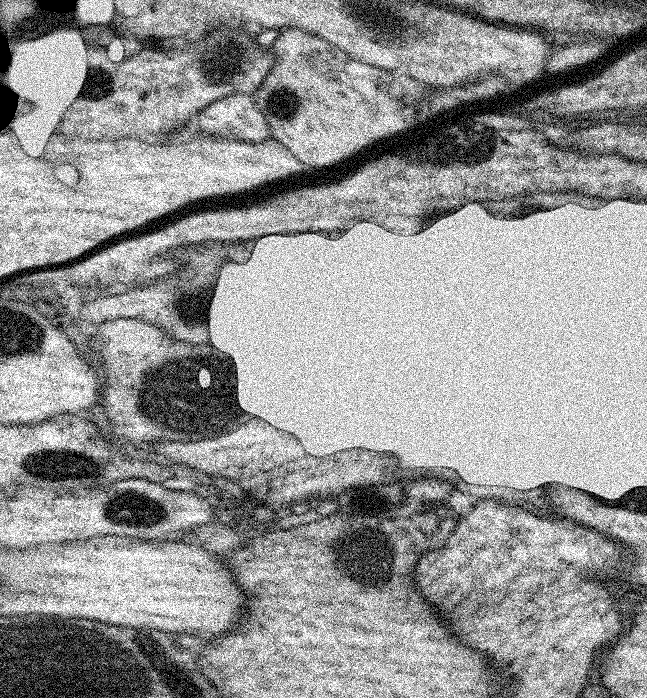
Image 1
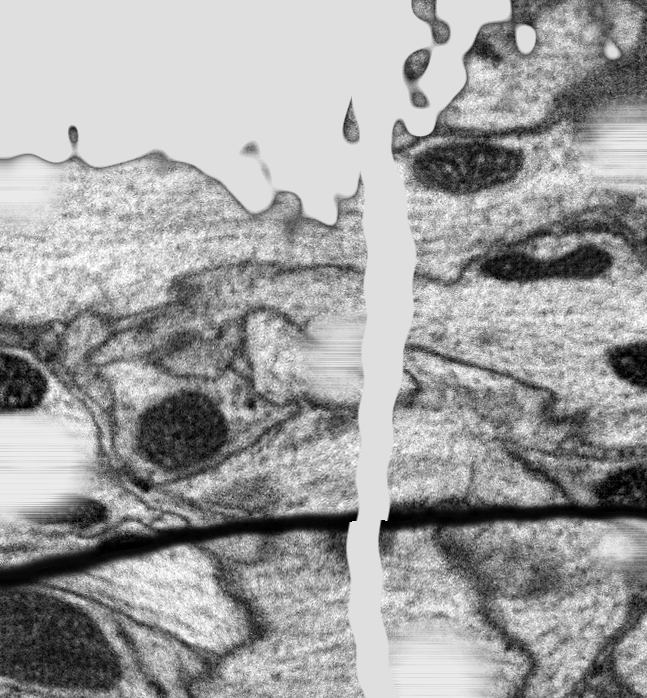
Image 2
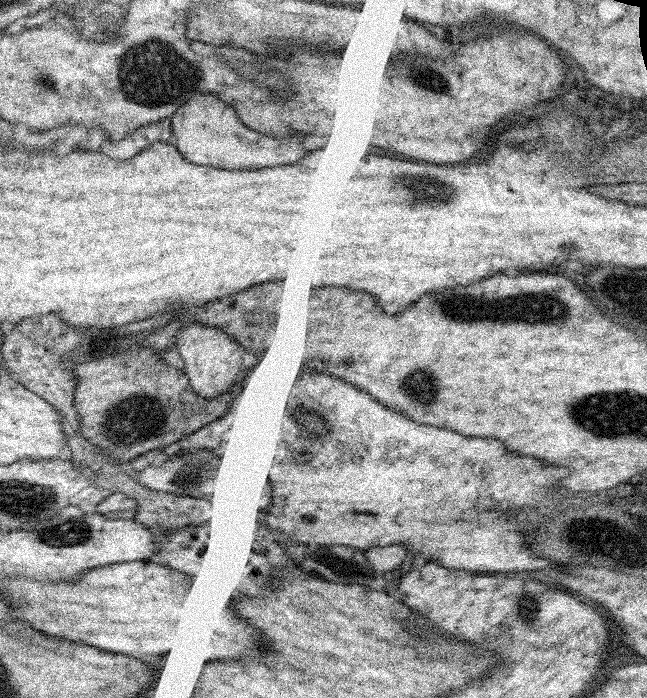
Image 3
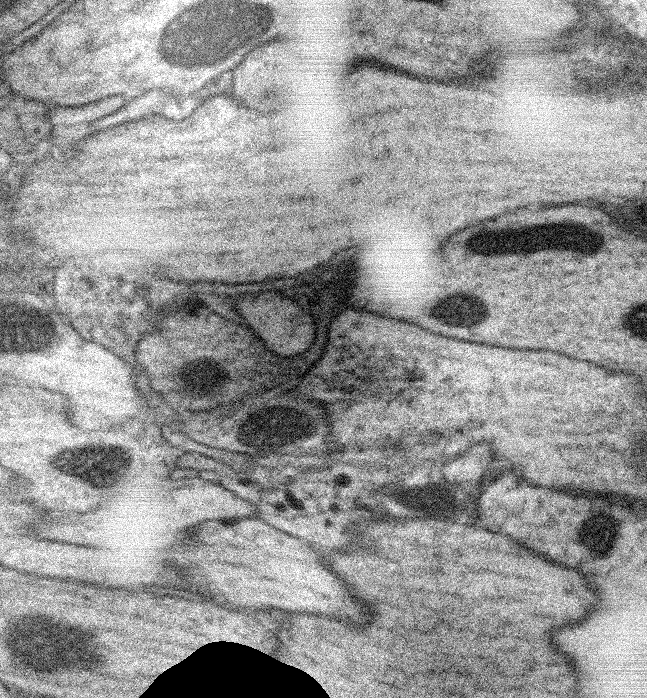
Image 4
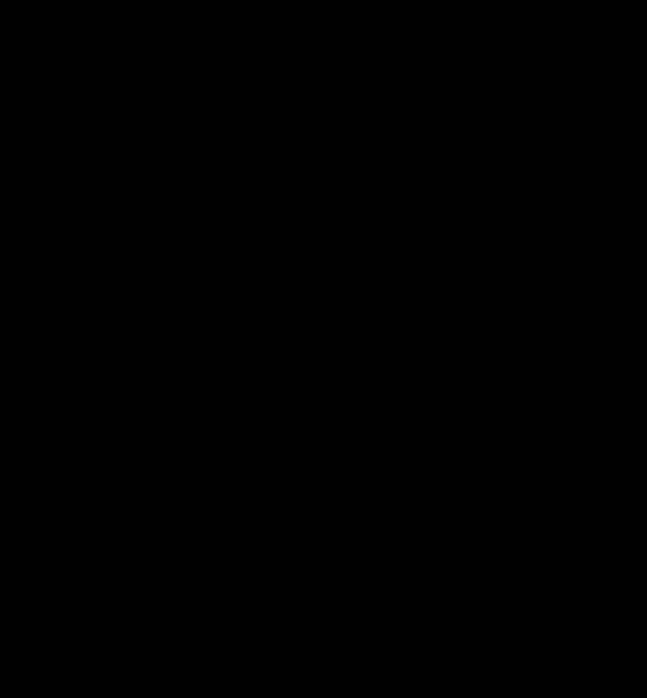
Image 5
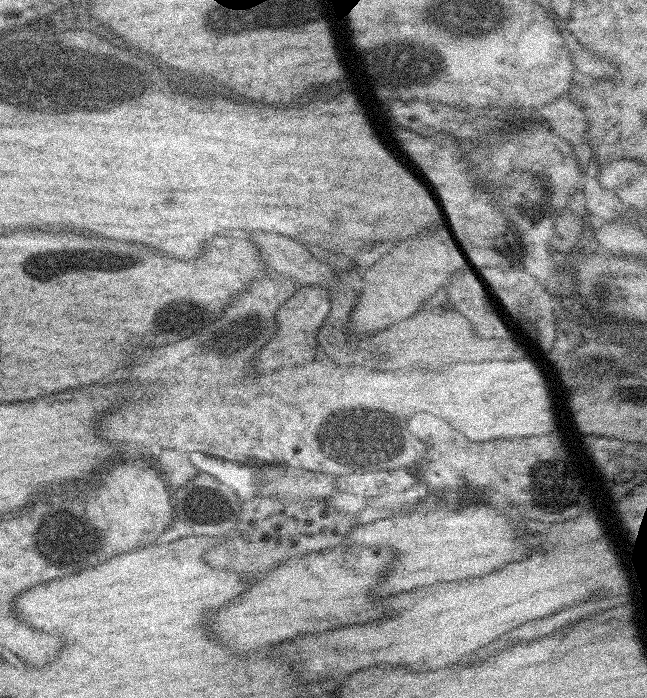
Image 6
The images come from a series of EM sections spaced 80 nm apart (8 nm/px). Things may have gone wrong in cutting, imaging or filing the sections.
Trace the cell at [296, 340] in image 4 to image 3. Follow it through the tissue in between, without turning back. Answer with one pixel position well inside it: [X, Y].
[215, 365]

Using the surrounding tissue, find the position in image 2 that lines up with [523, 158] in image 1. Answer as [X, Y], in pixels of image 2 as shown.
[552, 172]

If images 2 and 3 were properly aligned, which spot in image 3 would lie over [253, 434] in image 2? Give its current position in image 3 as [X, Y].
[193, 427]

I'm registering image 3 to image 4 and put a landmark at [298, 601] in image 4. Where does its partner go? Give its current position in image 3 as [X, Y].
[237, 651]

